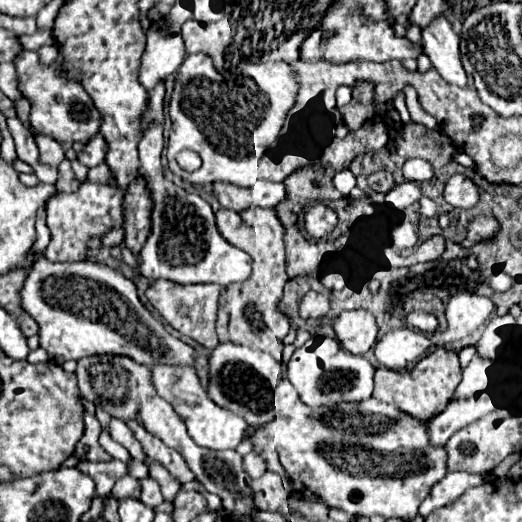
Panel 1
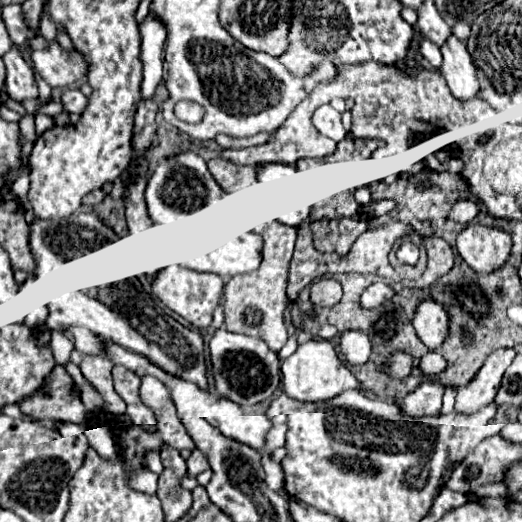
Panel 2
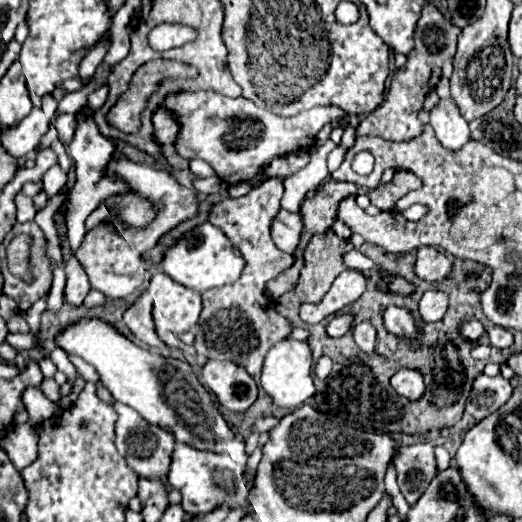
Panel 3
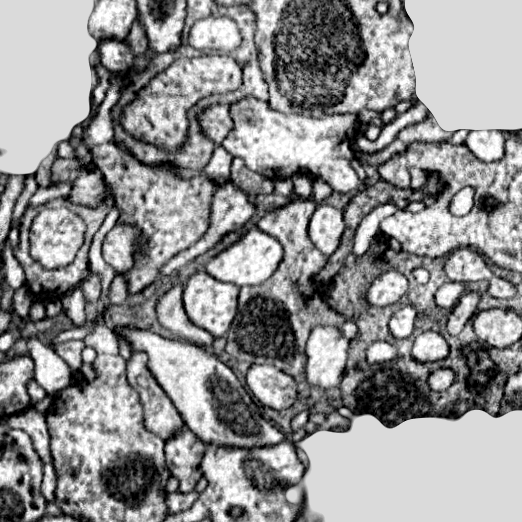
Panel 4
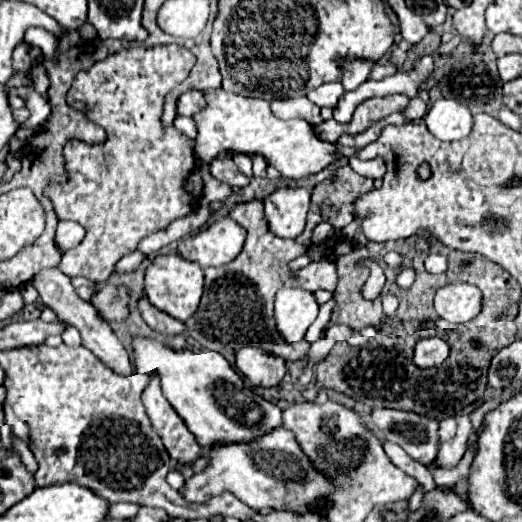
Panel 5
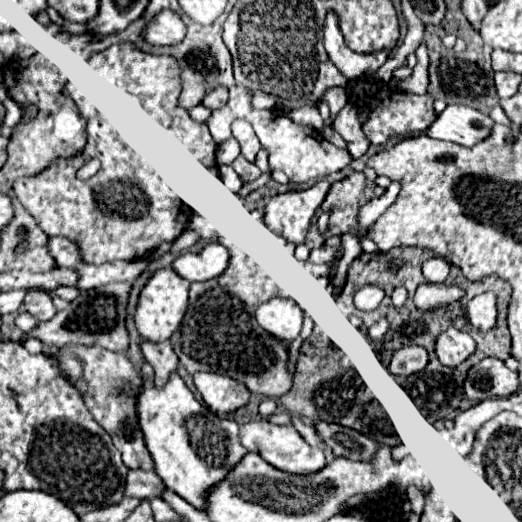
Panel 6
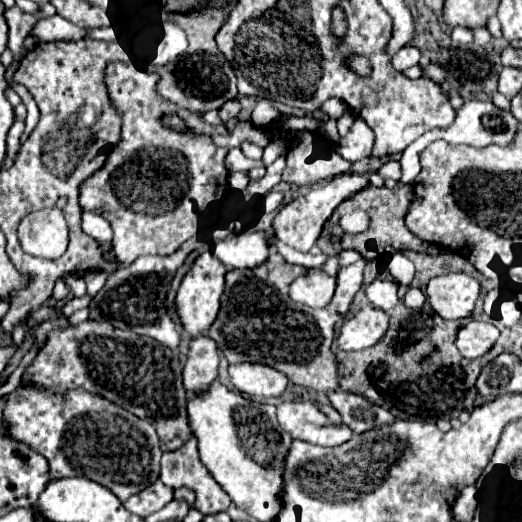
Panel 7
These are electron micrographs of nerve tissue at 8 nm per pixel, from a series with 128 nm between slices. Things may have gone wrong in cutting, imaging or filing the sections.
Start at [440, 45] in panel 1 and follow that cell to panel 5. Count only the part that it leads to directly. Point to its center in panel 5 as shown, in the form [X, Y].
[445, 121]

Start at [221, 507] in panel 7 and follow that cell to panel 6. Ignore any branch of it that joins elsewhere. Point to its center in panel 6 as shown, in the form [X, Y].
[143, 485]

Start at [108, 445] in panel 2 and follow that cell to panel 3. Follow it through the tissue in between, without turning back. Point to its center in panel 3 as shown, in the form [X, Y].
[20, 442]

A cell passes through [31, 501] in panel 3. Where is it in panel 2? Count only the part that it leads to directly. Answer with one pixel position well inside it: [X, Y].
[107, 521]

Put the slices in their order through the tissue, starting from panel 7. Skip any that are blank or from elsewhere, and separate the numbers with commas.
7, 6, 5, 4, 3, 2, 1

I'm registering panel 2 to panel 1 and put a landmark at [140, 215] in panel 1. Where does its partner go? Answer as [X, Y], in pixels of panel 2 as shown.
[130, 161]

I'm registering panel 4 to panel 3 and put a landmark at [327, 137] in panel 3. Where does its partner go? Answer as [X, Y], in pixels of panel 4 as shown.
[361, 134]

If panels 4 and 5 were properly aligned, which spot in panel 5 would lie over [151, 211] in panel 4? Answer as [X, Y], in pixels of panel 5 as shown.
[110, 194]

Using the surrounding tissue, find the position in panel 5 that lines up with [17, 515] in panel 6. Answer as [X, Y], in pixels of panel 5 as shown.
[61, 504]

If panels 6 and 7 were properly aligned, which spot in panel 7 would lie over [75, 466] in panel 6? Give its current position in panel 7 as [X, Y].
[108, 455]

